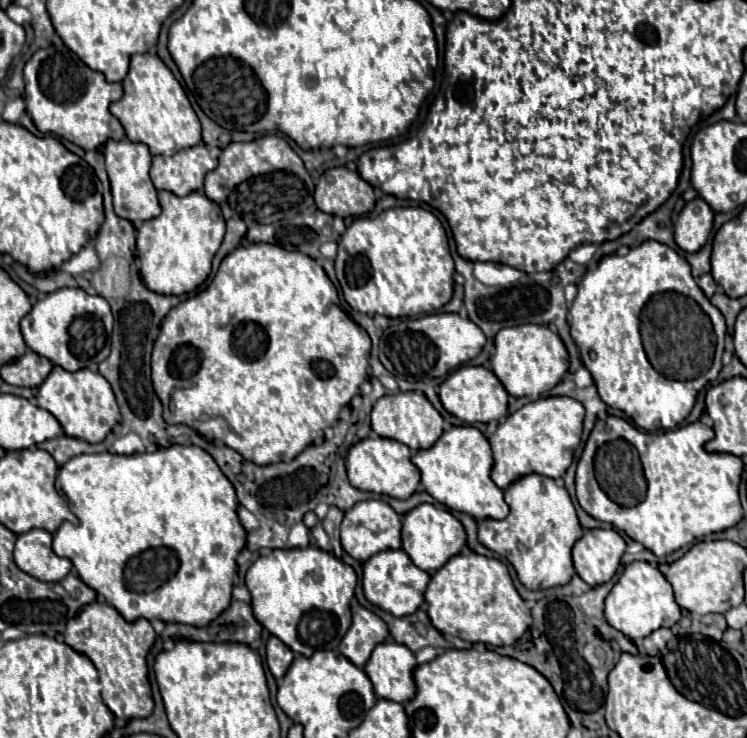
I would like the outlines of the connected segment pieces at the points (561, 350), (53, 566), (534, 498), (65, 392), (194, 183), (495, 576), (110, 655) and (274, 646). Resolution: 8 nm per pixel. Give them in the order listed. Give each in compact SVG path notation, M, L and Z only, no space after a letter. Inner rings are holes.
M514 325L504 327L496 335L496 353L492 357L492 371L502 381L504 389L514 397L538 399L542 393L550 391L568 371L568 351L558 337L546 325Z
M32 529L18 535L14 561L24 573L50 583L60 581L72 571L72 563L52 551L52 533L44 529Z
M530 473L504 489L504 499L510 505L510 515L502 521L484 519L478 525L478 541L500 557L506 557L526 589L536 591L566 585L574 575L570 551L576 539L582 537L582 527L566 487L558 485L552 477Z
M54 365L50 375L38 387L36 403L38 407L50 411L60 421L66 435L84 439L88 443L100 443L110 433L110 429L120 421L120 409L112 393L112 387L100 373L94 373L90 369L70 373L60 365Z
M200 143L180 149L170 157L156 155L152 159L150 177L156 189L166 189L182 197L192 191L202 191L204 175L216 165L218 161L212 159L208 155L208 149Z
M478 553L454 555L432 575L424 599L428 603L428 617L440 633L450 633L470 643L512 645L532 625L530 609L518 595L508 567L500 559Z
M98 601L84 605L84 609L66 623L64 631L64 643L84 653L98 669L102 699L118 719L148 717L148 713L152 713L152 691L148 683L146 655L154 645L154 639L156 633L150 621L126 621L112 605Z
M270 637L268 639L268 645L266 645L266 665L268 665L268 669L272 671L272 675L276 679L280 679L286 673L286 669L292 663L292 659L294 659L294 653L278 637Z

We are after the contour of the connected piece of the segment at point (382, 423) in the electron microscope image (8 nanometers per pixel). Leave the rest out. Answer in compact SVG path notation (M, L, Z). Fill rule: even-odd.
M408 391L408 393L384 395L382 399L376 401L376 405L372 409L372 429L380 437L394 439L394 441L408 445L414 453L418 449L428 449L438 441L438 437L442 435L442 429L444 429L444 419L434 409L434 405L426 399L424 393Z

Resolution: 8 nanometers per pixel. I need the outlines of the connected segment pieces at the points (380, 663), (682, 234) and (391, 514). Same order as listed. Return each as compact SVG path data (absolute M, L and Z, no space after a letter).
M384 641L376 645L364 671L368 673L378 697L406 703L414 697L416 687L412 681L412 671L416 667L414 653L396 641Z
M692 199L678 215L676 223L674 223L674 241L680 249L694 253L698 251L712 229L712 219L714 219L714 211L710 209L710 205L704 199Z
M382 499L358 501L350 511L344 513L344 521L340 525L340 539L344 551L356 561L366 561L378 551L384 549L400 549L400 515Z

